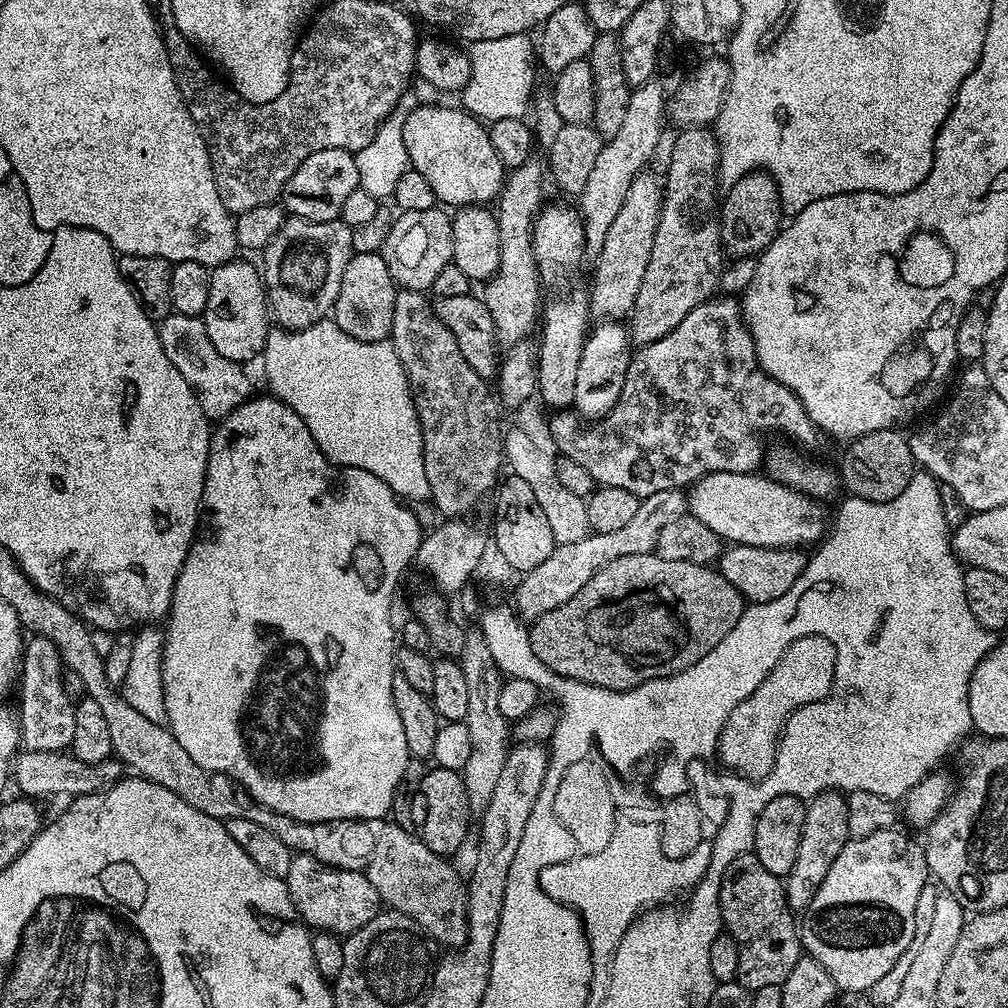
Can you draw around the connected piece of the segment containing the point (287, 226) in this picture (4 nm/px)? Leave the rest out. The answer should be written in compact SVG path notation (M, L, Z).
M289 215L264 247L262 279L270 316L279 327L297 332L314 326L335 309L342 270L354 254L352 231L343 220L314 222Z

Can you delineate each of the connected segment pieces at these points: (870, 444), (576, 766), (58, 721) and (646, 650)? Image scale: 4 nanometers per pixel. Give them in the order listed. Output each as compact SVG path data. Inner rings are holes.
M887 428L886 430L874 430L870 434L862 434L858 439L851 441L844 452L844 457L838 463L838 475L845 489L853 496L869 500L870 502L886 502L898 498L906 486L910 486L910 478L918 470L914 454L908 445L908 436L903 431Z
M584 755L565 764L557 779L556 791L550 805L558 823L574 836L574 844L586 852L597 852L599 848L610 848L610 821L613 819L614 793L610 772L596 770L596 764L588 762Z
M33 635L32 641L22 648L22 659L18 665L18 692L20 688L20 743L27 751L52 751L63 753L74 738L74 714L76 706L73 697L66 694L62 678L66 671L60 660L60 652L46 637Z
M655 551L646 554L626 554L626 558L614 558L614 562L602 566L602 570L598 570L598 574L594 574L594 578L590 578L590 582L586 582L586 586L582 586L582 590L578 590L578 594L574 594L574 598L570 598L570 602L559 604L554 610L531 621L530 627L527 629L528 641L532 643L534 654L551 672L578 682L602 686L606 690L625 692L647 680L673 676L694 666L694 662L698 662L698 658L710 654L710 650L714 650L714 646L718 646L718 642L722 642L722 638L726 638L726 634L730 634L730 630L734 630L734 625L737 624L738 618L742 618L745 607L744 595L738 590L734 590L734 586L730 586L730 582L726 582L726 578L715 567L690 562L670 562L670 558L662 558L656 555Z

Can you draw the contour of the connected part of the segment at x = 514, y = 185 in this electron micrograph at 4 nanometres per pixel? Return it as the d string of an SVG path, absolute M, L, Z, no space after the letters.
M536 158L527 160L522 162L522 166L511 169L507 173L499 196L494 201L502 258L498 260L498 270L491 280L483 285L482 299L486 310L490 310L490 318L494 318L496 339L504 346L525 341L532 323L534 323L533 328L537 323L538 313L542 308L542 299L540 300L542 277L536 266L532 245L532 231L536 215L545 203L543 192L546 168L541 161L539 164L538 160Z

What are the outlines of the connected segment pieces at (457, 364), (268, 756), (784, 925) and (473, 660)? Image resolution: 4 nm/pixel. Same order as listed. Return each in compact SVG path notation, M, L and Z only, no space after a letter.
M397 291L390 339L408 379L408 389L412 391L422 430L426 482L430 482L430 504L441 512L441 517L467 517L467 512L474 511L479 506L480 499L488 491L491 493L501 479L500 464L502 468L505 463L502 427L500 428L501 405L493 389L492 392L488 389L489 381L479 376L470 362L466 362L462 350L458 350L454 334L450 334L450 330L436 317L433 301L425 293Z
M256 394L256 395L253 395L253 396L252 396L252 397L251 397L251 398L249 398L249 399L247 399L247 400L245 400L245 401L244 401L244 403L243 403L243 404L240 404L240 405L239 405L239 406L238 406L238 407L236 407L236 408L234 408L234 409L232 409L232 412L231 412L231 414L230 414L230 415L228 415L228 416L225 416L225 417L224 417L224 419L223 419L223 420L221 420L221 421L219 421L219 423L217 423L217 424L216 424L216 425L215 425L215 428L214 428L214 431L213 431L213 433L212 433L212 441L211 441L211 442L210 442L210 454L209 454L209 455L208 455L208 465L207 465L207 466L206 466L206 478L205 478L205 479L204 479L204 493L203 493L203 494L202 494L202 498L201 498L201 499L200 499L200 506L201 506L201 509L202 509L202 511L201 511L201 514L200 514L200 523L199 523L199 525L198 525L198 528L199 528L199 531L197 531L197 533L196 533L196 538L195 538L195 540L193 540L193 542L192 542L192 545L191 545L191 546L190 546L190 550L189 550L189 551L188 551L188 553L187 553L187 554L186 554L186 562L185 562L185 563L184 563L184 565L183 565L183 566L182 566L182 570L181 570L181 571L180 571L180 573L179 573L179 574L178 574L178 578L177 578L177 579L176 579L176 585L175 585L175 586L174 586L174 594L173 594L173 595L172 595L172 607L171 607L171 609L170 609L170 615L169 615L169 616L168 616L168 617L167 617L167 620L166 620L166 625L167 625L167 624L168 624L168 628L167 628L167 627L166 627L166 631L165 631L165 632L164 632L164 661L163 661L163 662L162 662L162 690L163 690L163 691L164 691L164 697L165 697L165 698L166 698L166 714L167 714L167 715L168 715L168 719L167 719L167 721L166 721L166 724L167 724L167 726L168 726L168 728L170 728L170 729L171 729L171 732L172 732L172 734L173 734L173 736L174 736L174 738L176 738L176 739L177 739L177 740L178 740L178 743L179 743L179 745L181 745L181 746L182 746L182 747L183 747L183 749L185 749L185 750L186 750L186 754L190 754L190 757L192 757L192 758L194 758L194 762L196 762L196 763L197 763L197 764L198 764L198 766L202 766L202 767L204 767L204 768L205 768L205 770L206 770L206 771L212 771L212 772L221 772L221 773L222 773L222 774L224 774L224 775L228 775L228 776L229 776L229 777L230 777L230 779L232 779L232 780L234 780L234 781L236 781L236 782L237 782L237 784L239 784L239 785L240 785L240 786L241 786L241 787L243 787L243 788L244 788L244 789L245 789L245 791L247 791L247 792L248 792L248 793L249 793L249 795L251 795L251 796L252 796L252 799L254 799L254 800L255 800L255 801L256 801L256 802L257 802L257 804L260 804L260 805L261 805L261 806L262 806L262 807L264 807L264 808L269 808L269 809L270 809L270 810L272 810L272 811L277 811L277 812L278 812L278 814L284 814L284 815L285 815L285 816L286 816L286 817L288 817L288 818L292 818L292 819L296 819L296 820L297 820L297 821L298 821L298 822L302 822L302 823L326 823L326 822L330 822L330 821L331 821L331 820L340 820L340 819L356 819L356 820L370 820L370 819L385 819L385 817L387 817L387 816L388 816L388 815L389 815L389 813L391 813L391 810L392 810L392 799L393 799L393 798L394 798L394 794L395 794L395 793L396 793L396 787L398 787L398 786L399 786L399 784L400 784L400 779L401 779L401 778L402 778L402 774L403 774L403 773L404 773L404 771L405 771L405 770L406 770L406 766L407 766L407 765L408 765L408 762L409 762L409 759L410 759L410 753L409 753L409 750L408 750L408 747L407 747L407 746L406 746L406 734L405 734L405 733L403 733L403 731L402 731L402 721L400 721L400 720L399 720L399 719L398 719L398 710L394 710L394 698L393 698L393 697L392 697L392 678L393 678L393 675L394 675L394 647L393 647L393 648L392 648L392 640L393 640L393 644L394 644L394 624L393 624L393 628L392 628L392 595L394 595L394 594L395 594L395 592L396 592L396 583L398 583L398 582L399 582L399 580L400 580L400 575L402 575L402 574L403 574L403 572L404 572L404 571L406 571L406 570L407 570L407 568L408 568L408 563L409 563L409 564L410 564L410 565L411 565L411 564L412 564L412 563L413 563L413 561L415 561L415 558L416 558L416 551L418 551L418 549L420 549L420 541L421 541L421 539L422 539L422 531L421 531L421 532L420 532L420 524L419 524L419 522L418 522L418 521L416 521L416 516L415 516L415 514L414 514L414 513L412 513L412 512L411 512L411 510L410 510L410 509L408 509L408 508L411 508L411 507L409 507L409 505L408 505L408 504L407 504L407 503L405 503L405 501L404 501L404 500L403 500L403 499L401 499L401 497L399 497L399 496L396 496L396 495L395 495L395 494L394 494L394 490L390 490L390 486L386 486L386 482L382 482L382 478L374 478L374 474L370 474L370 473L369 473L369 472L367 472L367 471L366 471L366 470L358 470L358 469L357 469L357 468L341 468L341 467L339 467L339 466L337 466L337 465L334 465L334 464L332 464L332 463L331 463L331 462L329 462L329 461L328 461L328 460L327 460L327 459L326 459L326 457L325 457L325 456L324 456L324 455L323 455L323 454L322 454L322 450L321 450L321 449L320 449L320 448L319 448L319 447L318 447L318 446L317 446L317 445L316 445L316 443L315 443L315 442L314 442L314 434L310 434L310 430L309 430L309 429L308 429L308 427L307 427L307 426L306 426L306 422L305 422L305 421L304 421L304 420L303 420L303 419L302 419L302 418L298 418L298 414L294 414L294 410L290 410L290 406L286 406L286 405L285 405L285 404L283 404L283 402L282 402L282 401L281 401L281 400L277 400L277 399L276 399L276 397L275 397L275 396L273 396L273 395L271 395L271 394L263 394L263 395L264 395L264 396L259 396L259 394Z
M752 852L742 854L730 862L722 878L720 909L727 935L738 942L738 983L749 990L781 985L802 955L798 924L788 906L784 880L770 874Z
M478 630L465 631L465 646L458 659L462 666L462 674L466 674L466 686L468 688L468 709L466 718L462 721L463 727L468 729L468 757L466 766L462 770L464 781L466 782L466 794L470 798L470 806L473 813L483 813L484 807L490 802L490 794L494 794L494 785L502 775L502 766L508 757L510 747L510 721L498 710L498 694L502 683L502 673L496 667L494 658L490 656L490 650Z

